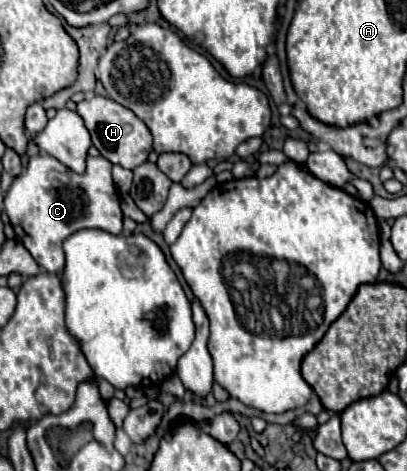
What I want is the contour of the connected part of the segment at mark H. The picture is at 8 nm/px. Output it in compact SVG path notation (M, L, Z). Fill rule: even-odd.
M92 96L92 98L84 98L82 102L78 102L76 114L84 120L84 126L88 128L88 132L92 136L92 144L112 164L134 170L136 166L140 166L148 160L148 154L152 152L150 130L130 108L118 104L116 100L112 100L108 96Z

